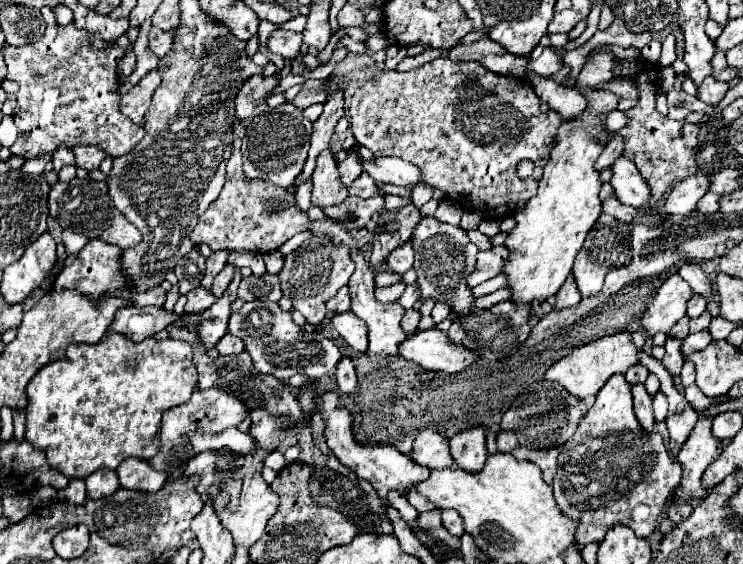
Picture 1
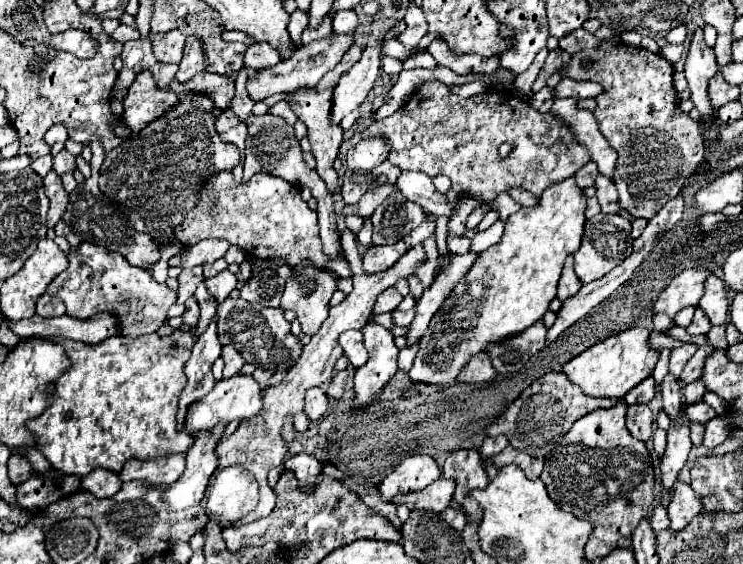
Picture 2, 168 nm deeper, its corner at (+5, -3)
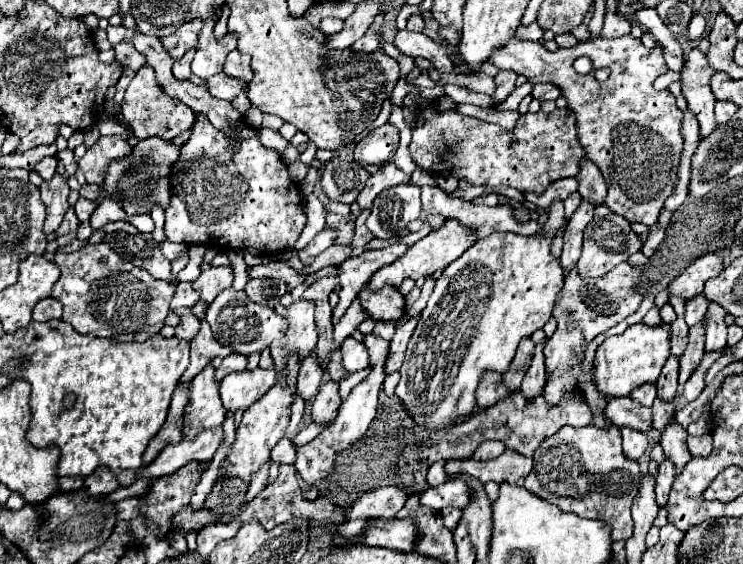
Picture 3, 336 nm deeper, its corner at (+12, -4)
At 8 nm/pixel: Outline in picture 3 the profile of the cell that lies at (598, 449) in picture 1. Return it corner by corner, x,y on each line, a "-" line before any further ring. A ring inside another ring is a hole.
562,427
552,437
544,439
544,443
536,449
534,469
526,477
524,487
532,495
554,503
568,513
610,523
614,529
614,541
628,539
628,535
632,535
634,523
630,517
630,505
640,489
640,467
636,461
624,459
622,435
618,427

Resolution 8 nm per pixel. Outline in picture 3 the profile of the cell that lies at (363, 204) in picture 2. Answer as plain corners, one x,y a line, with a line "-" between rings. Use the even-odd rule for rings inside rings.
392,161
384,163
374,175
368,177
362,193
358,195
358,205
360,205
360,209
368,209
368,207
372,205
374,197
376,197
380,191
384,191
384,189
388,189
388,187
394,187
394,185
398,185
398,183
408,183
408,181
410,181
410,175
406,175
404,171
400,171

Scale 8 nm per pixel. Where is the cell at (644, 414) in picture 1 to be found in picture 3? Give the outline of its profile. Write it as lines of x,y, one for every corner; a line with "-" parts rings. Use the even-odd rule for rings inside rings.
622,427
620,431
622,431
622,437
624,437
624,455
632,461
638,461
648,447
646,435
642,431
636,431
636,429
630,429
630,427

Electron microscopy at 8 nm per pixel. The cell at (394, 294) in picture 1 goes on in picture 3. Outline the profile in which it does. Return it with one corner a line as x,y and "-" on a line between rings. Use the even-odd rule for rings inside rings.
388,285
380,291
368,291
368,287
364,287
360,291
360,305
376,321
398,321
406,311
404,295

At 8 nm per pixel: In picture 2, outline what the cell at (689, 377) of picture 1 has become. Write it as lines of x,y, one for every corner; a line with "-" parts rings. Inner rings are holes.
703,344
703,346
697,348
697,352
693,354
693,358
685,364
685,368
683,368
683,372
681,372
681,378
679,378
679,380
681,380
683,384
695,382
695,380
701,376
701,372
703,372
703,362
705,362
705,358
711,354
711,350
713,350
711,344

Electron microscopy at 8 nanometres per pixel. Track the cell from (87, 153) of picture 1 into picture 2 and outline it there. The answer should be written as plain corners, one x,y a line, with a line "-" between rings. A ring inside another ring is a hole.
61,150
55,158
53,158
53,170
61,176
65,172
75,172
77,164
75,164
75,156
69,154
67,150

